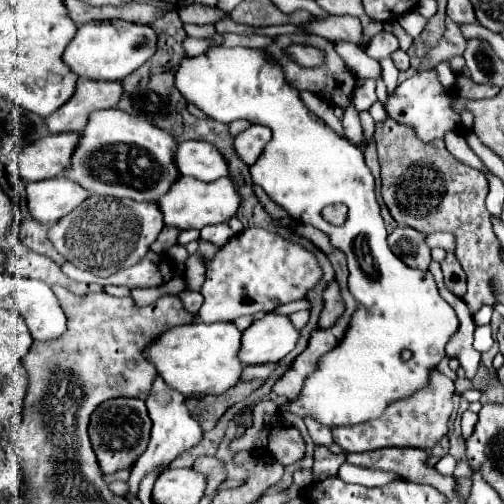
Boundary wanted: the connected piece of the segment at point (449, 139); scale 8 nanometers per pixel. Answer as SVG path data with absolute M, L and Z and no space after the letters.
M449 132L447 136L445 136L445 146L447 146L447 150L451 150L461 162L467 162L467 164L471 164L475 170L479 170L479 172L489 172L487 168L485 168L485 164L475 156L475 152L467 146L467 142L465 142L465 138L463 136L459 136L459 134L455 134L455 132Z

